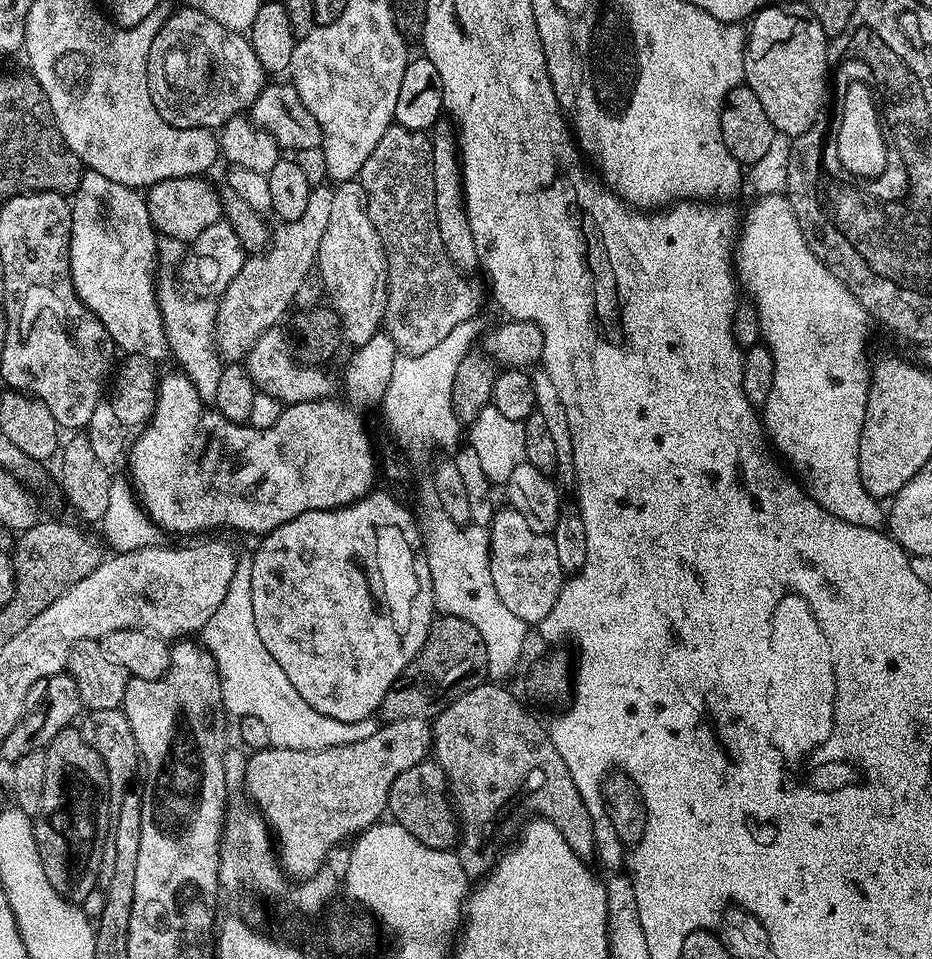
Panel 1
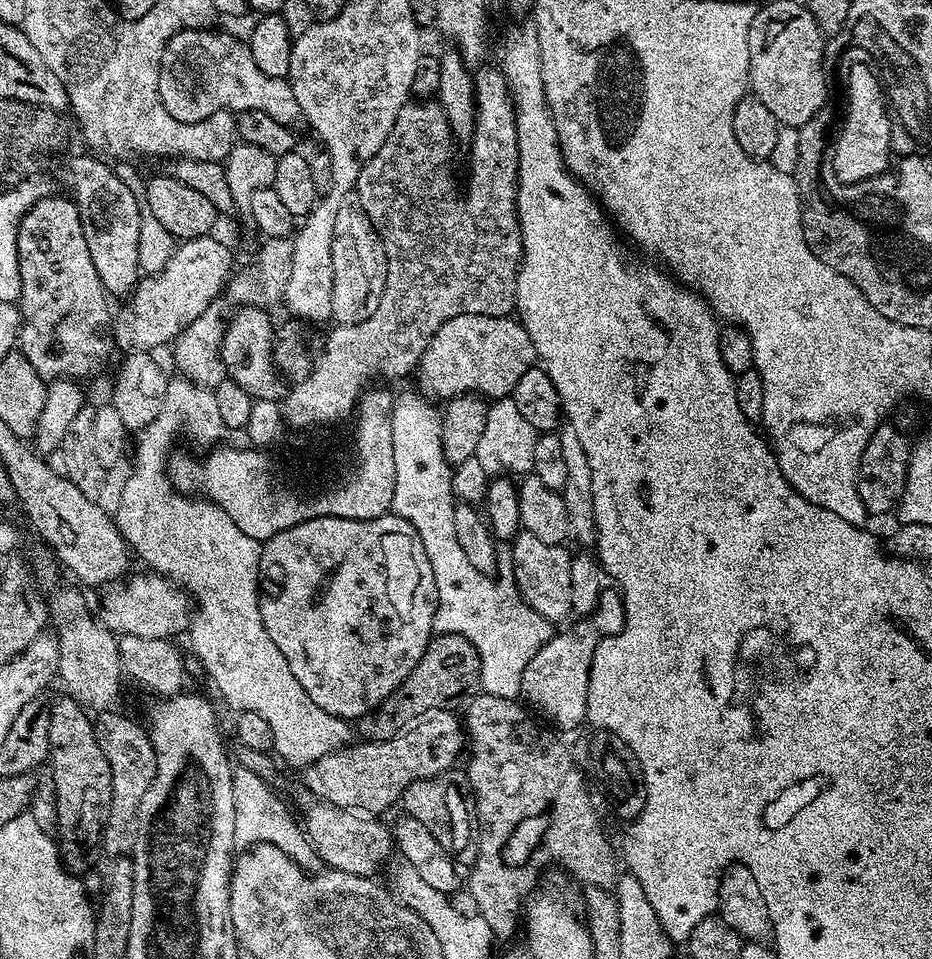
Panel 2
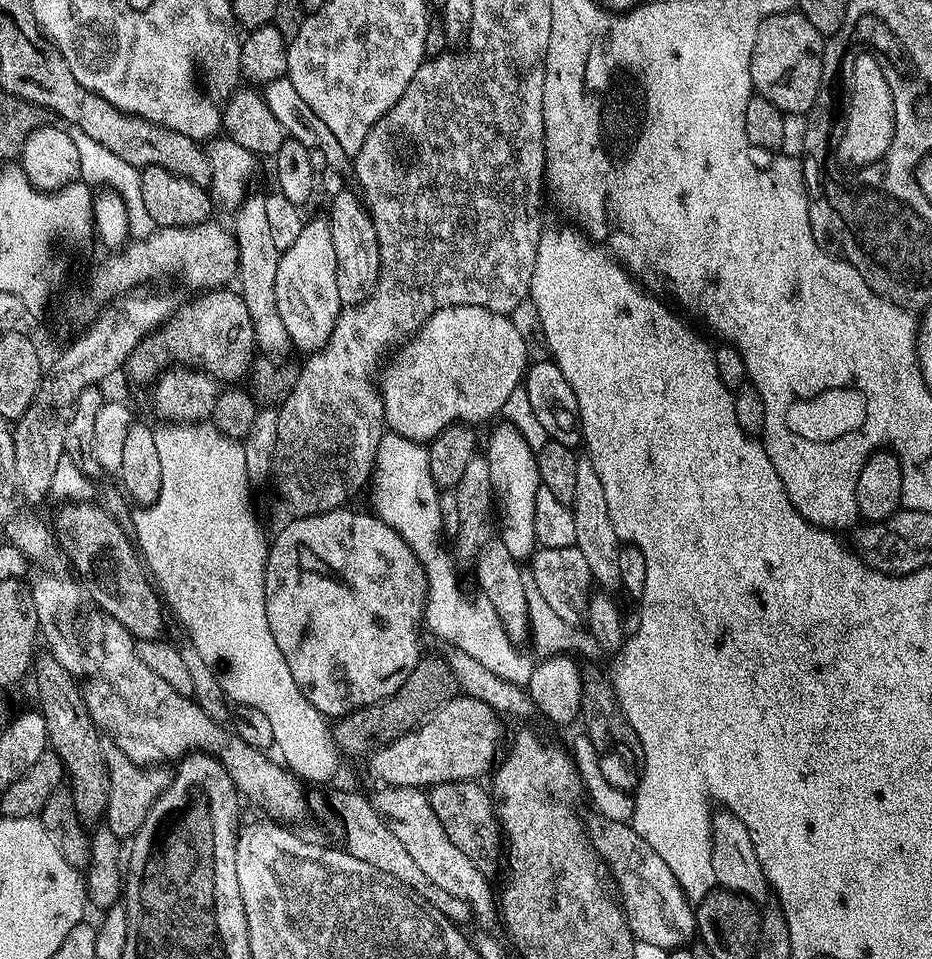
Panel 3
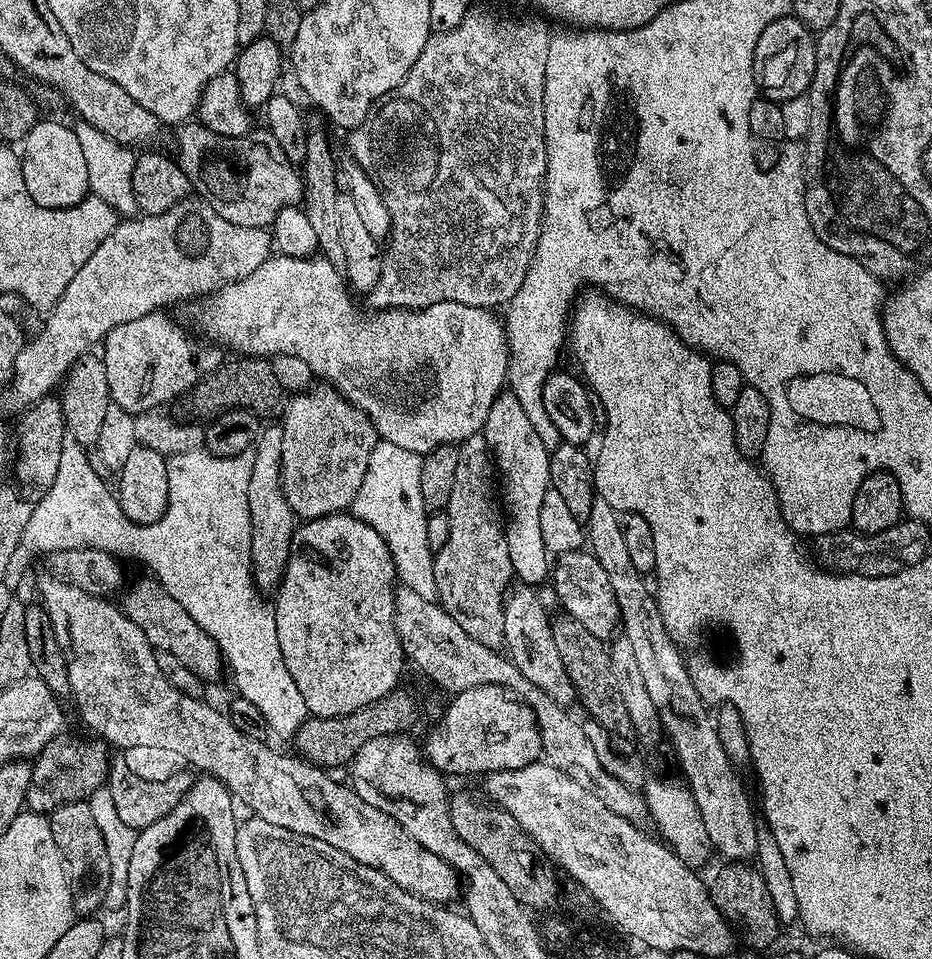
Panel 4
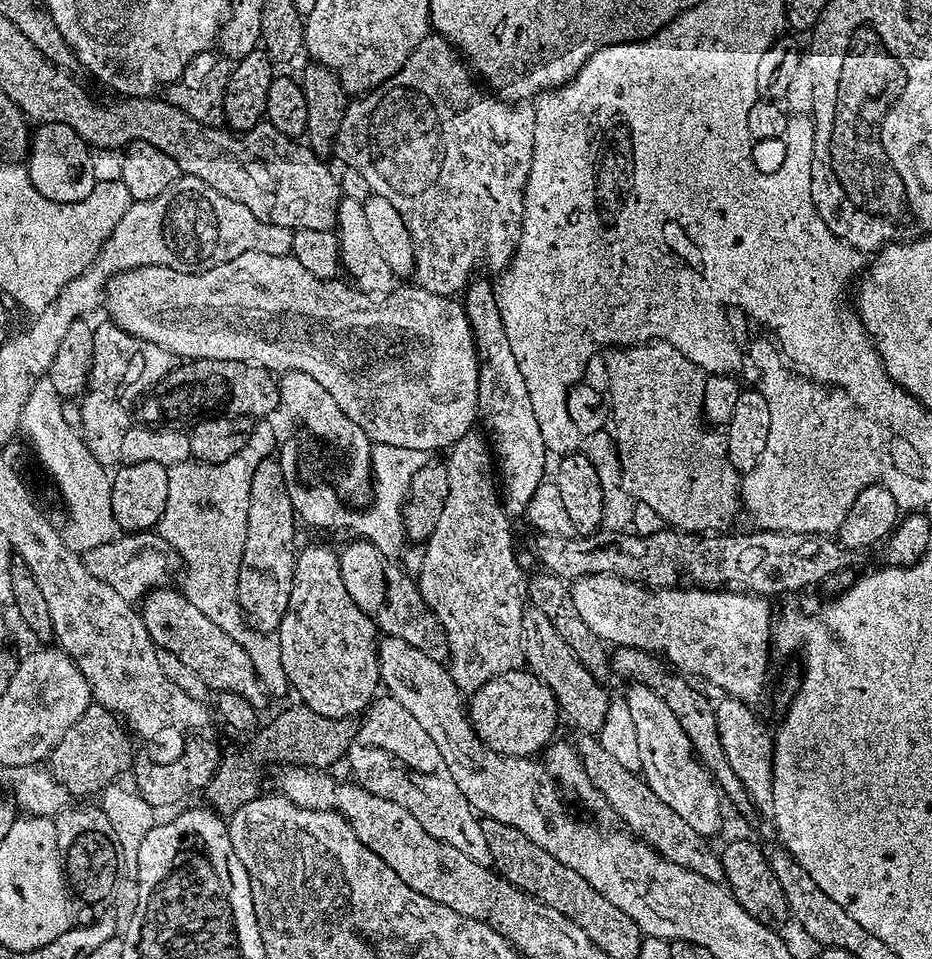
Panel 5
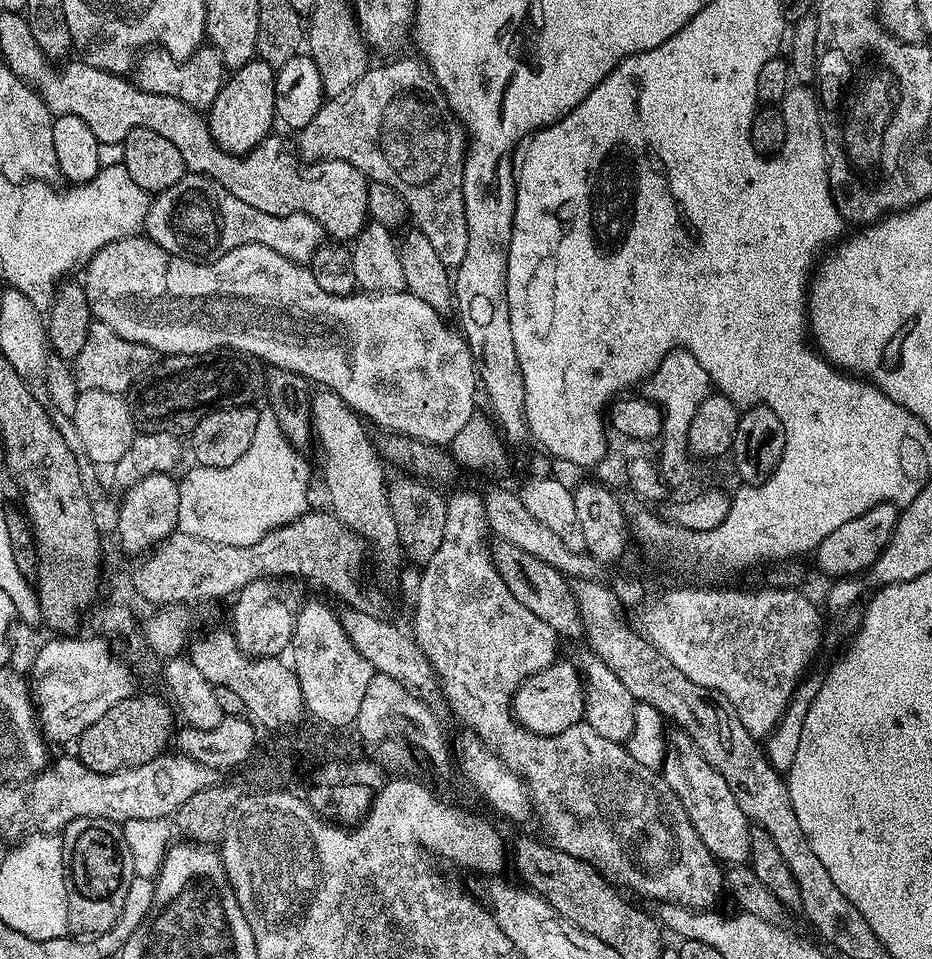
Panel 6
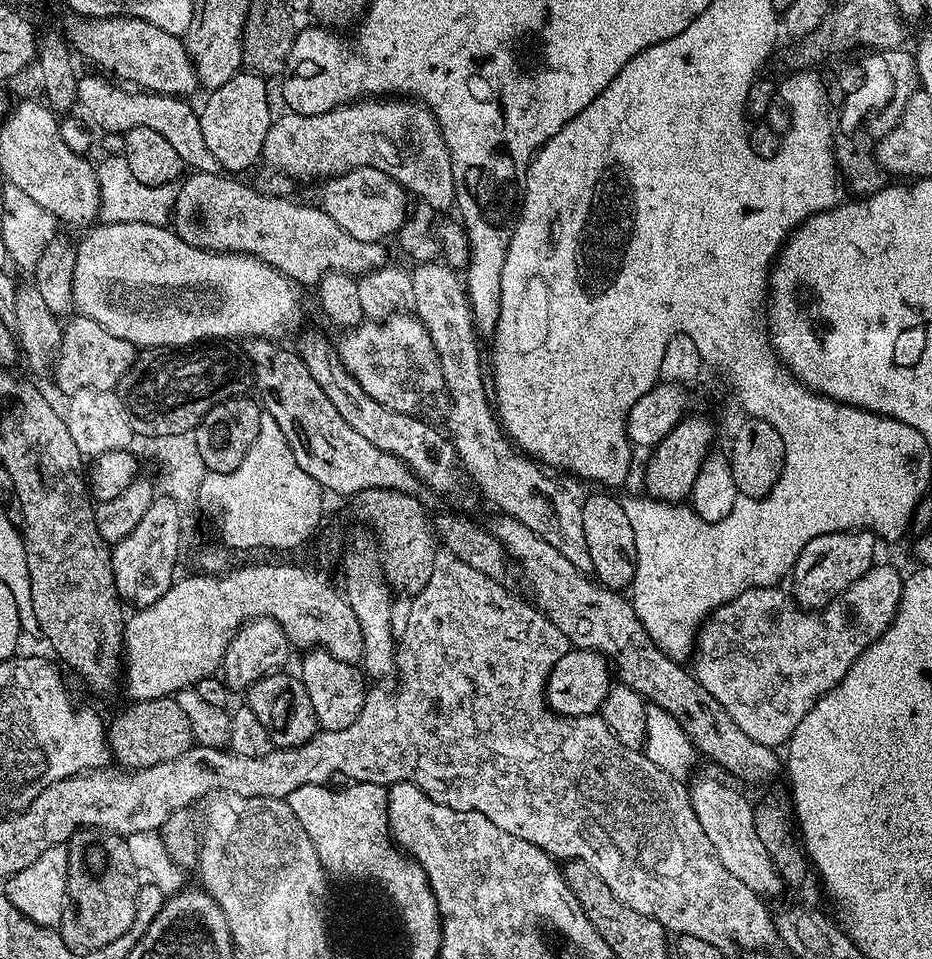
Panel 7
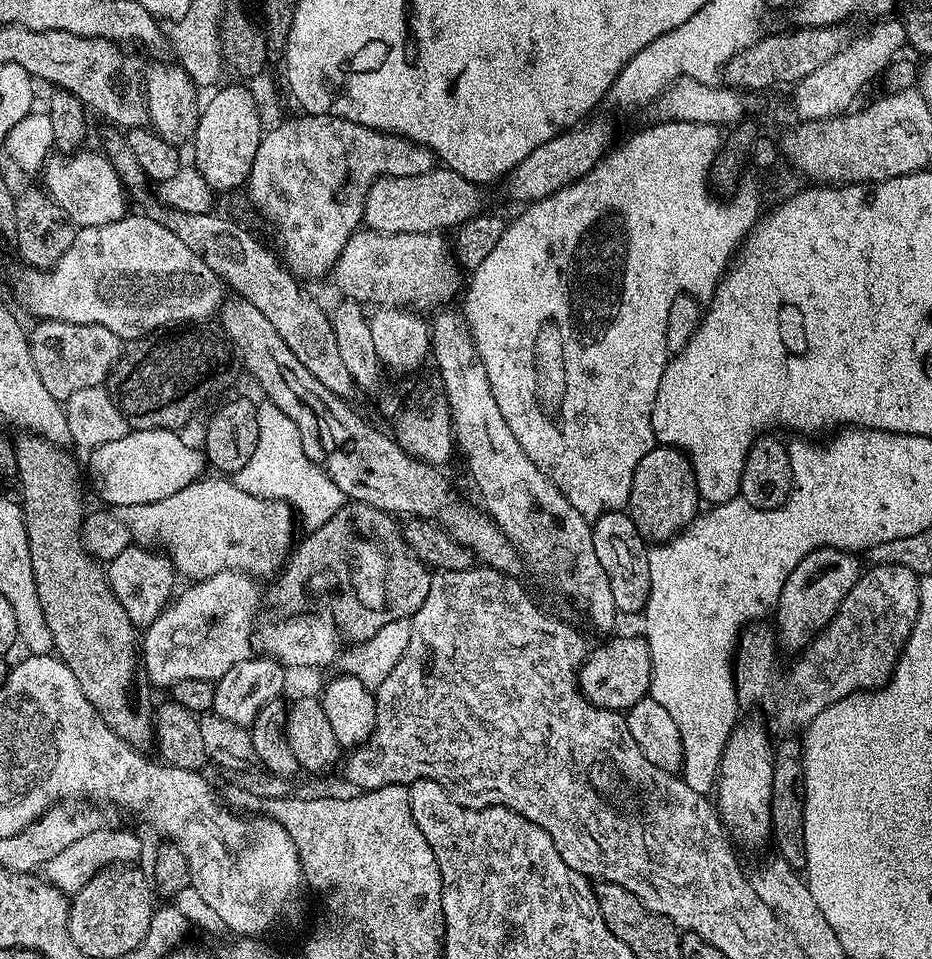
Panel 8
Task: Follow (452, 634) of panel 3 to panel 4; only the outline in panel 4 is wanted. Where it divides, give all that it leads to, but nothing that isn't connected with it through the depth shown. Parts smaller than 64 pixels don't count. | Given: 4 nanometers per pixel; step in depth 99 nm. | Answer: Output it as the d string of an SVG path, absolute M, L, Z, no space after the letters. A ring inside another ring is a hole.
M377 439L374 454L370 454L366 478L362 478L358 494L354 494L350 512L382 534L382 542L386 542L390 550L399 583L416 594L422 594L422 598L436 600L436 579L432 573L436 557L427 542L430 512L422 502L423 461L421 453Z

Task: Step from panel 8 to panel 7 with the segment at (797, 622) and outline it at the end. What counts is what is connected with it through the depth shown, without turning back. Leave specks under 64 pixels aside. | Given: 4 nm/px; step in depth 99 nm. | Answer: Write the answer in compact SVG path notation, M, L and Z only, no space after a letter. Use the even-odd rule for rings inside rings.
M835 532L822 534L818 538L810 538L796 559L796 567L790 573L792 580L791 595L797 604L805 610L827 608L832 601L854 582L862 578L877 563L876 544L878 537L874 532Z

